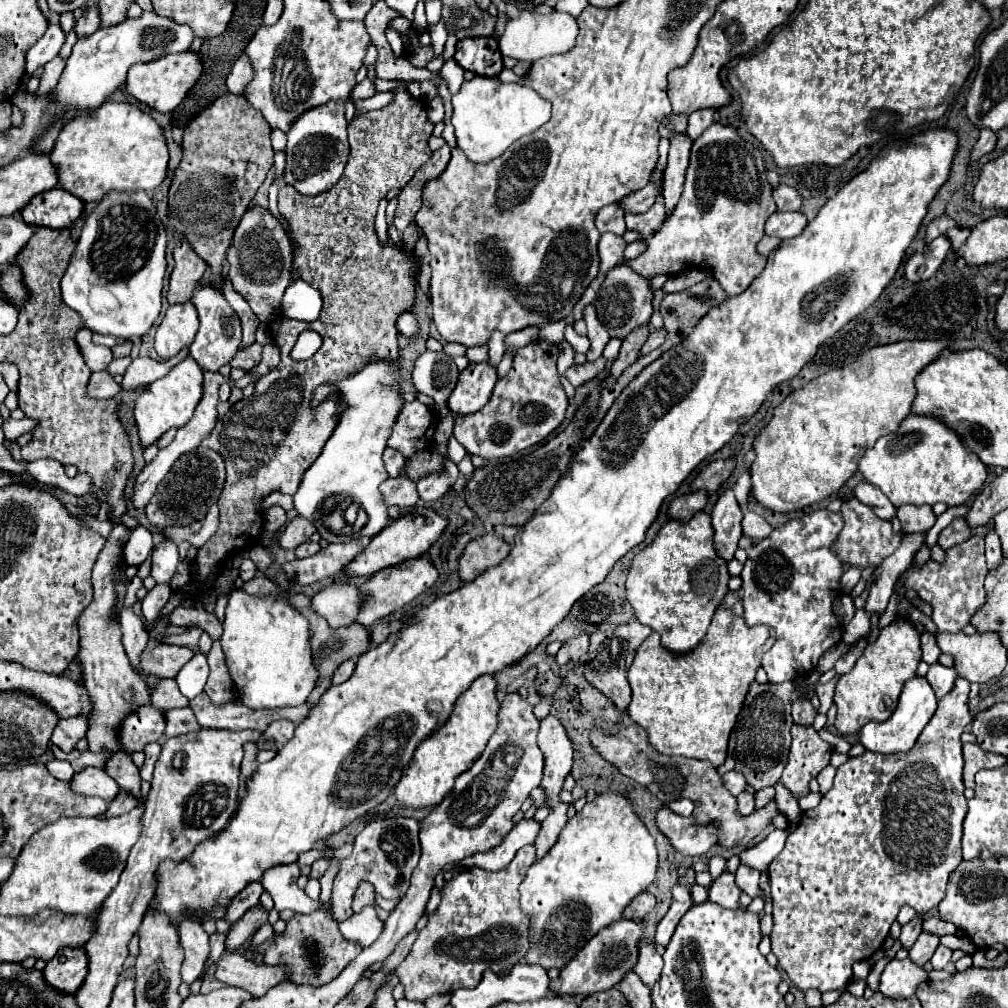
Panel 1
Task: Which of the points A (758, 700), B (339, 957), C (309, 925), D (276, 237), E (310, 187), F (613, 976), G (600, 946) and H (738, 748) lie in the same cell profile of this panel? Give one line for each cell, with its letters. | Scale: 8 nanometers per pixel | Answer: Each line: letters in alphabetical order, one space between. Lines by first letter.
A H
B C
D
E
F G

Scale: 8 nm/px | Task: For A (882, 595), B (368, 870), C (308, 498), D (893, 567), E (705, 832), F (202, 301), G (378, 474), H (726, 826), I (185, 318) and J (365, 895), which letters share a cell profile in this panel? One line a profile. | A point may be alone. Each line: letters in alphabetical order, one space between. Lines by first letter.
A D
B
C G
E
F
H
I
J

